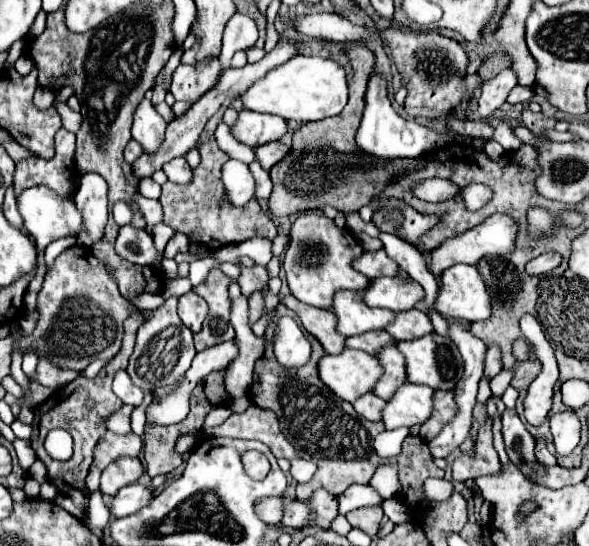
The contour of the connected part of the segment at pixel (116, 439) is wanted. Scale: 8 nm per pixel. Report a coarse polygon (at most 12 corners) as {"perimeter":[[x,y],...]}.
{"perimeter":[[106,431],[94,447],[92,465],[100,471],[114,459],[136,457],[142,439],[136,433]]}

